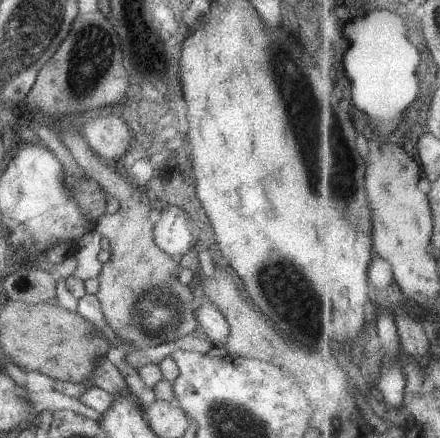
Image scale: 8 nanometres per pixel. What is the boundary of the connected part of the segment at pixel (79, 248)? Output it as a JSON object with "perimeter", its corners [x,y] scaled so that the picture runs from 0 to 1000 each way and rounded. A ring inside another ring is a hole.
{"perimeter":[[[198,530],[182,539],[168,555],[168,564],[157,568],[175,594],[175,603],[161,628],[180,639],[216,635],[223,630],[232,603],[220,594],[225,580],[225,553],[232,539],[218,530]]]}

